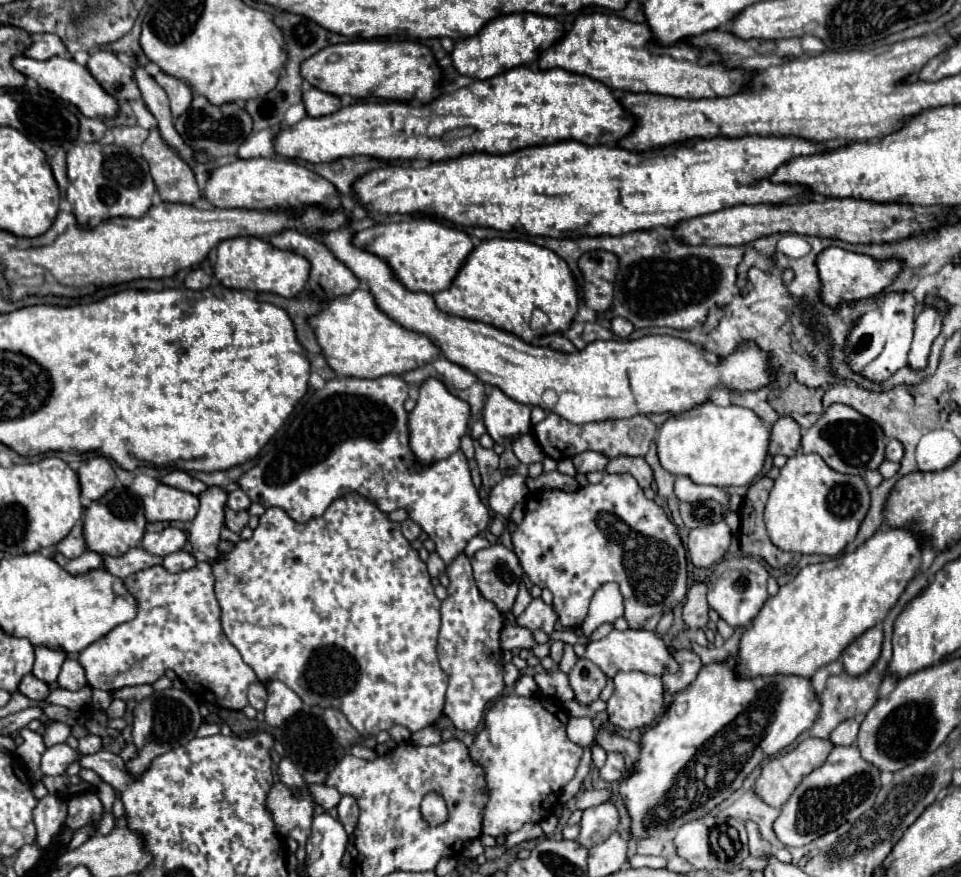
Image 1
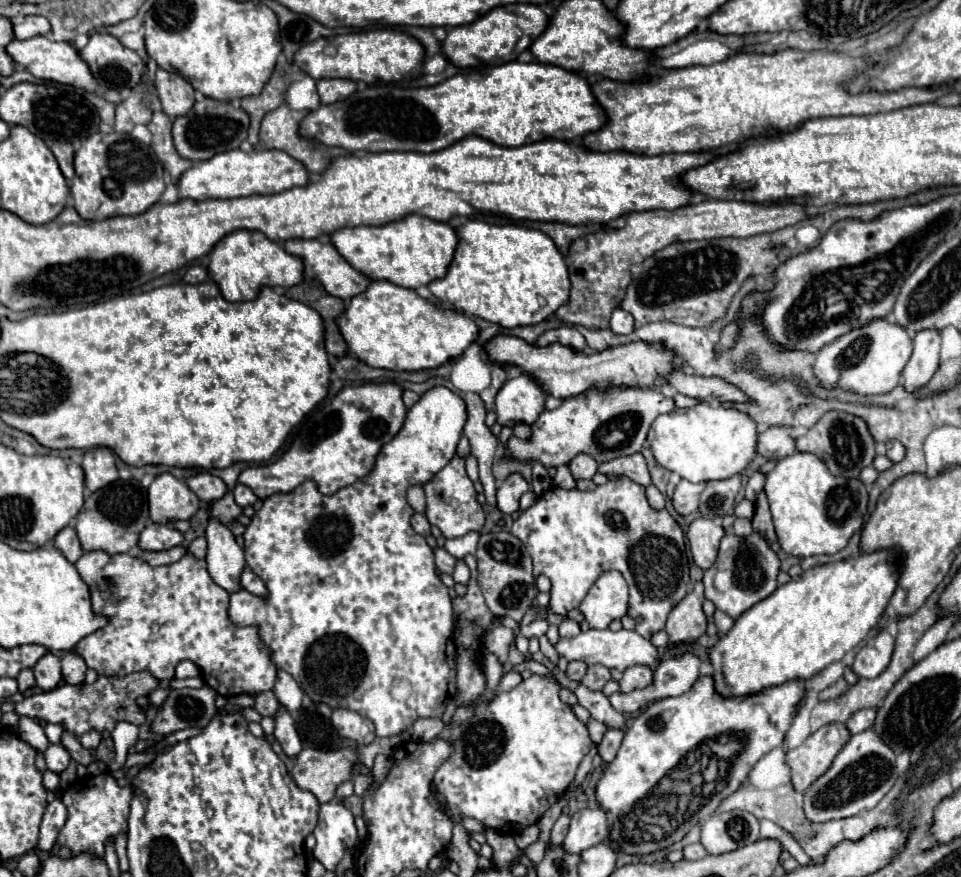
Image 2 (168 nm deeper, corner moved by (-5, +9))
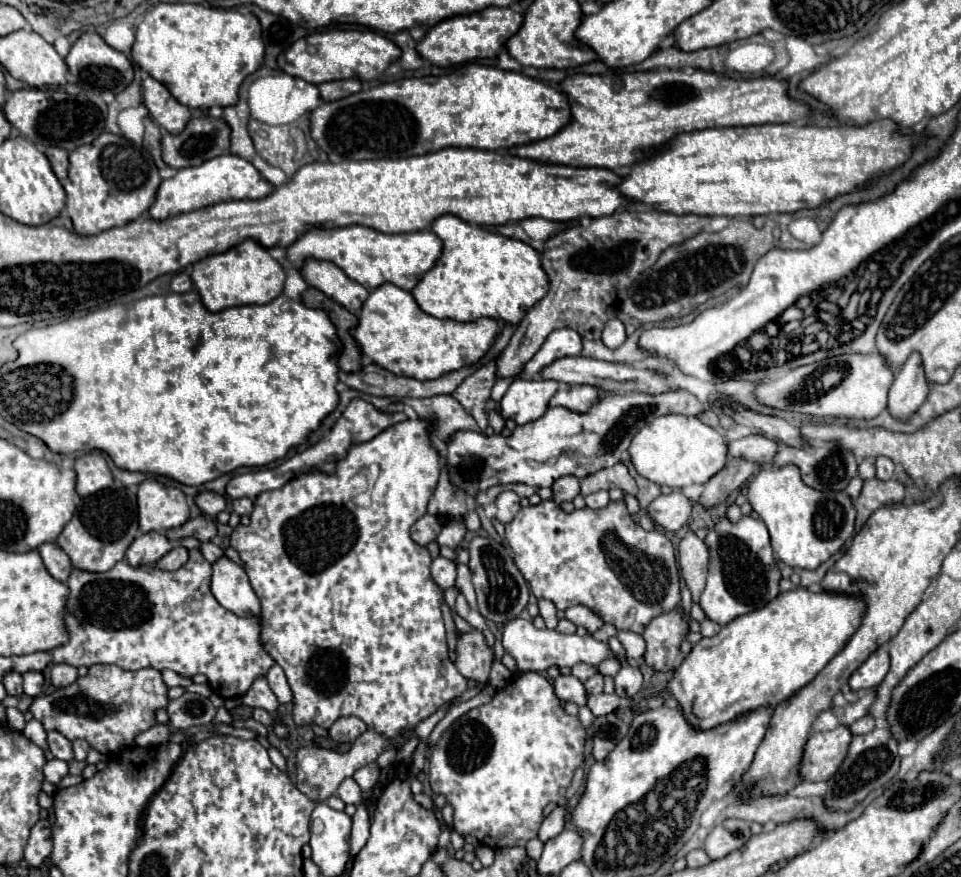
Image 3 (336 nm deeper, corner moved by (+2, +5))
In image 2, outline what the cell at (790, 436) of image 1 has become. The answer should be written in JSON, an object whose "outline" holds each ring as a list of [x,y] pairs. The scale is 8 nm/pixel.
{"outline":[[[772,426],[766,432],[758,434],[756,452],[768,460],[780,460],[796,452],[796,442],[790,436],[790,428]]]}

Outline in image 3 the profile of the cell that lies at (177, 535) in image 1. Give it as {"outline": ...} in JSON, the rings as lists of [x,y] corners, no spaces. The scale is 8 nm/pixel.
{"outline":[[[147,532],[147,534],[141,534],[141,536],[137,536],[133,540],[133,544],[127,550],[127,562],[131,566],[155,564],[171,548],[173,548],[173,544],[167,540],[165,534],[161,534],[161,532]]]}

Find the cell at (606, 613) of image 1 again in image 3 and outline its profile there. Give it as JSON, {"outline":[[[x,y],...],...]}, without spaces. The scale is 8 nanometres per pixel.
{"outline":[[[583,604],[567,608],[565,610],[565,618],[571,620],[575,626],[583,626],[589,634],[595,634],[603,626],[601,616],[597,616],[597,612],[593,612],[591,608],[585,608]]]}

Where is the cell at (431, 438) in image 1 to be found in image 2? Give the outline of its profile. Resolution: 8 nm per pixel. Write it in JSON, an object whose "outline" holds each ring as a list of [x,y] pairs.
{"outline":[[[444,386],[428,390],[406,414],[406,422],[400,428],[400,432],[382,446],[382,450],[376,456],[376,464],[372,472],[354,484],[340,488],[338,492],[324,496],[318,486],[312,480],[306,480],[300,484],[296,490],[288,494],[274,494],[264,500],[262,508],[256,512],[256,520],[252,518],[250,524],[246,526],[244,532],[244,552],[246,552],[246,562],[252,568],[252,572],[266,584],[268,588],[268,598],[262,602],[264,608],[250,608],[250,592],[240,590],[236,594],[230,594],[230,618],[234,624],[240,626],[258,626],[260,628],[260,638],[268,648],[272,650],[272,660],[280,670],[286,670],[294,680],[298,678],[298,684],[302,690],[316,702],[328,704],[332,710],[336,708],[346,708],[354,710],[366,718],[370,718],[376,726],[376,736],[396,736],[408,728],[418,718],[440,718],[444,714],[444,708],[450,700],[450,682],[454,676],[454,654],[456,654],[456,644],[452,638],[454,632],[454,614],[452,614],[452,602],[448,596],[448,588],[442,584],[442,580],[434,572],[434,552],[426,544],[424,536],[416,534],[410,526],[410,518],[414,514],[412,506],[406,500],[406,490],[410,486],[424,486],[436,476],[454,456],[458,440],[460,440],[460,428],[464,428],[464,400],[450,392]]]}

